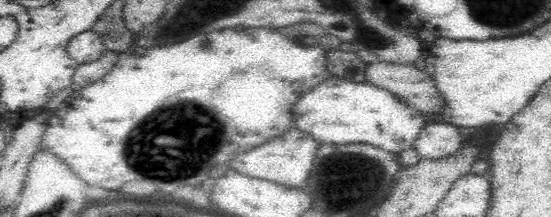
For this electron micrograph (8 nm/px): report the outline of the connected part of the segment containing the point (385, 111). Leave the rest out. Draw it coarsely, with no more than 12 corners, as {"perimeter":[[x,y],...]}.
{"perimeter":[[328,79],[293,109],[320,145],[413,149],[433,120],[386,89]]}

